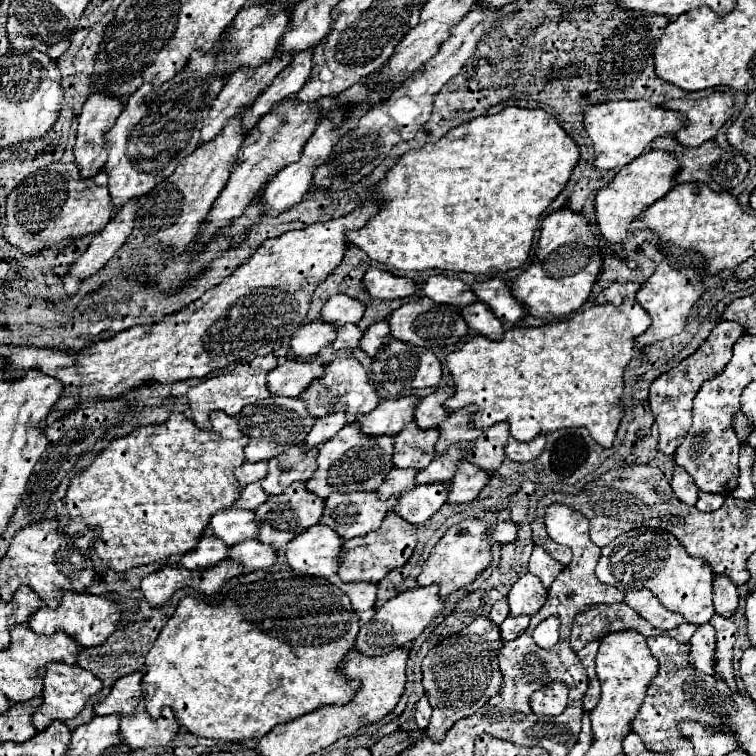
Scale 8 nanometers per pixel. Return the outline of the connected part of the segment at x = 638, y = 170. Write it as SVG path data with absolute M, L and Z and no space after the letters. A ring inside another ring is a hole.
M647 151L639 155L635 161L625 165L617 177L597 193L595 201L595 213L597 213L597 223L603 233L603 237L609 243L621 243L629 231L629 223L649 205L665 197L671 187L675 185L675 175L679 173L681 163L675 159L675 155L667 151Z

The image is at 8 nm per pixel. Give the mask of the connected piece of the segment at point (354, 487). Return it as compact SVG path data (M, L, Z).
M357 421L347 423L333 439L321 445L317 455L317 471L305 483L307 489L323 499L331 493L339 491L377 491L391 471L391 455L393 455L393 437L389 435L365 435Z

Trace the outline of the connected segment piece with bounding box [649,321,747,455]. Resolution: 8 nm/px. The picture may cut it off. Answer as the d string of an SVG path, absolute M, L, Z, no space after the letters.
M721 321L709 335L709 339L685 361L681 361L675 369L671 369L669 373L661 375L659 379L655 379L651 383L649 389L649 405L651 411L655 415L655 421L659 425L659 449L665 455L673 455L675 449L681 445L681 441L685 439L689 427L691 427L691 409L693 409L693 397L697 395L699 387L713 379L715 375L719 375L725 365L731 361L731 351L733 345L739 337L743 337L747 333L747 327L735 323L735 321Z

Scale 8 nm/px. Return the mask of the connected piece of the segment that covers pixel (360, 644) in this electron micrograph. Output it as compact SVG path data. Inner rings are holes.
M429 585L429 587L417 587L399 593L397 597L389 599L383 607L377 609L373 619L365 623L359 631L359 637L355 641L355 647L365 653L365 655L385 655L387 651L393 651L397 647L403 647L411 643L415 637L419 637L425 627L445 609L445 601L439 595L439 585Z

